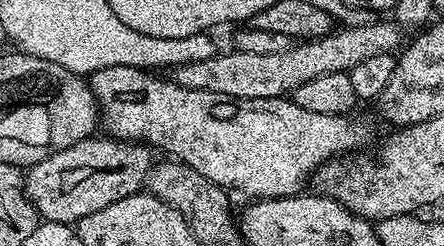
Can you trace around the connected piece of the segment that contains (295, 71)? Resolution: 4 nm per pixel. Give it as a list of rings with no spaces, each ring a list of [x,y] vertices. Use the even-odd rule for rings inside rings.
[[[387,19],[348,29],[339,28],[330,36],[289,46],[274,55],[255,55],[254,52],[242,52],[237,49],[226,55],[218,53],[210,59],[198,60],[197,63],[175,66],[170,77],[176,84],[187,89],[209,90],[211,93],[224,94],[240,100],[281,97],[295,92],[297,87],[311,79],[345,73],[371,56],[397,52],[401,48],[401,34],[403,35],[401,27]]]

